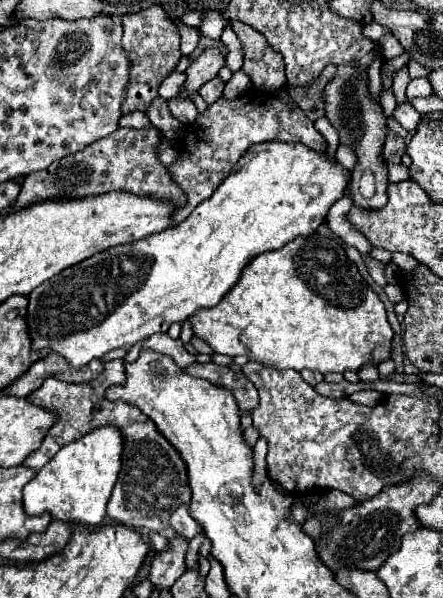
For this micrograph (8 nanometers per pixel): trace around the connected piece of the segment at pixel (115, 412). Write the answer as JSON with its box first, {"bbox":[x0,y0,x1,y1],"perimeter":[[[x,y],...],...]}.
{"bbox":[22,360,192,538],"perimeter":[[[110,360],[104,366],[104,372],[94,378],[92,382],[86,384],[68,384],[58,378],[46,378],[44,384],[30,392],[26,400],[30,404],[36,404],[44,408],[46,412],[52,412],[58,416],[58,422],[48,430],[44,436],[42,444],[38,450],[28,454],[28,458],[22,462],[22,466],[40,470],[50,462],[50,458],[66,444],[82,438],[94,428],[100,426],[114,426],[122,432],[124,436],[124,456],[122,456],[122,468],[116,480],[116,486],[112,490],[110,502],[108,502],[108,516],[114,518],[116,522],[130,526],[138,530],[140,534],[148,532],[158,532],[164,538],[174,538],[176,532],[168,524],[170,514],[192,500],[190,486],[188,486],[188,472],[186,464],[180,458],[178,450],[160,434],[160,430],[154,426],[154,422],[144,416],[138,408],[126,404],[126,402],[110,402],[106,400],[104,392],[118,384],[124,382],[124,362],[122,360]]]}

